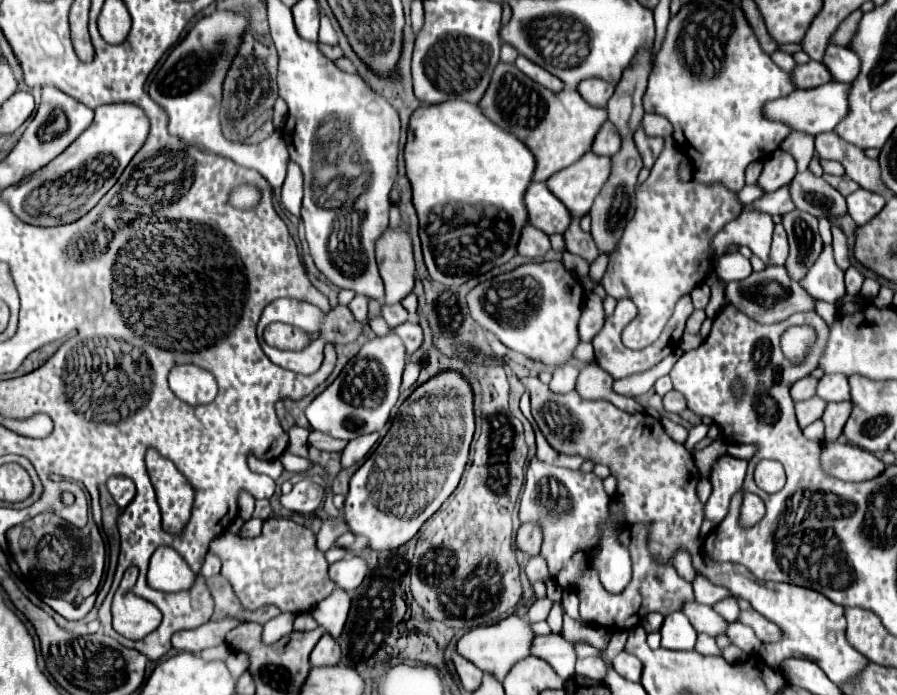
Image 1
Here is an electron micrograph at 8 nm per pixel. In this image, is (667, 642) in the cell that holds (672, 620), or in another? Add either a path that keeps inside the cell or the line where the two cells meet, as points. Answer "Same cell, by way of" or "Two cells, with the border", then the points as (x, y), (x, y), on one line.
Same cell, by way of (668, 631)

